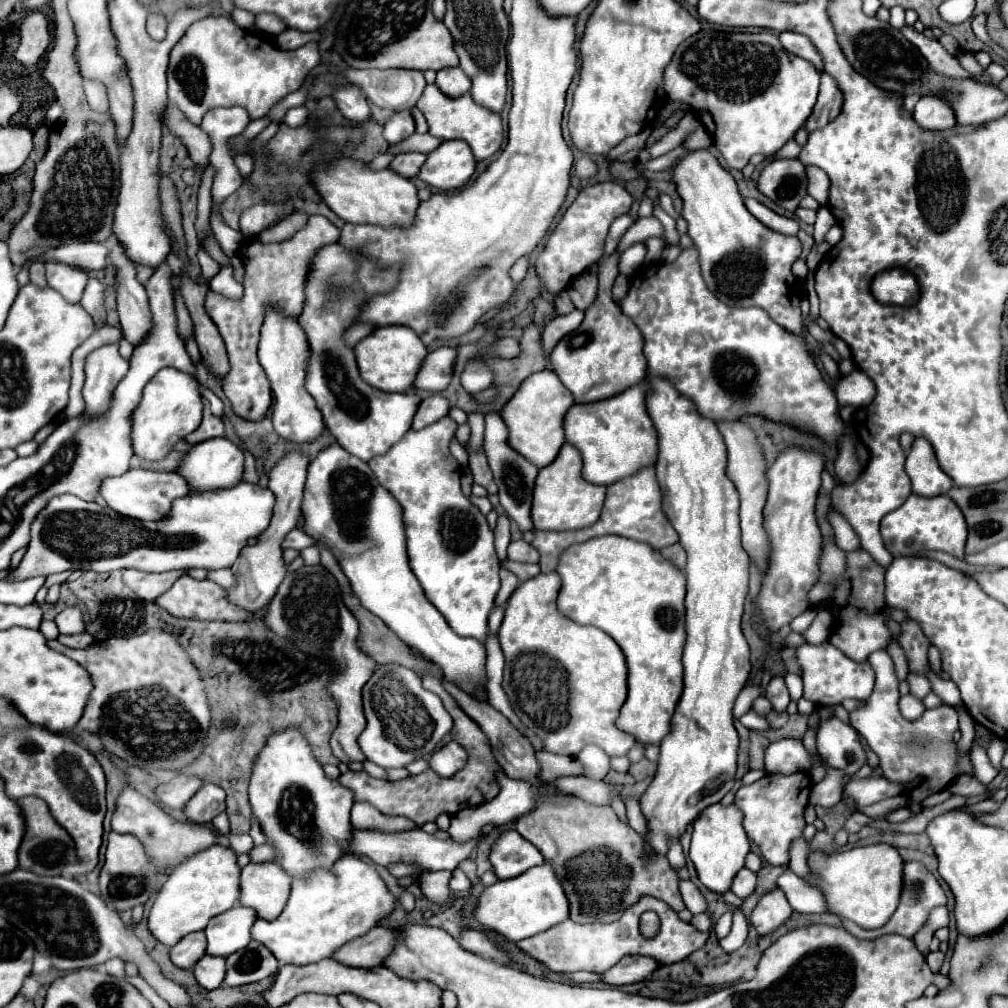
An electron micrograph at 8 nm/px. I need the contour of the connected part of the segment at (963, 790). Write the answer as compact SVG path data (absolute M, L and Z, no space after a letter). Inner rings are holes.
M960 775L949 785L948 790L953 795L973 797L988 793L987 787L982 785L976 778L969 775Z

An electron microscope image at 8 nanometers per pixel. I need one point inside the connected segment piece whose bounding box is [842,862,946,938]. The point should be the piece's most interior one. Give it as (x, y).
(921, 893)

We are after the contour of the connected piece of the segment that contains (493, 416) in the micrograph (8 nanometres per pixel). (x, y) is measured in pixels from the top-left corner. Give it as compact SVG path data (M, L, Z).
M486 412L486 430L484 430L484 448L488 454L488 464L494 474L494 482L498 484L498 496L500 496L500 506L504 512L520 526L522 532L532 530L532 520L530 520L530 504L532 504L532 488L534 488L534 478L536 478L536 466L528 464L520 454L512 452L508 448L508 430L504 428L504 422L500 420L498 412Z

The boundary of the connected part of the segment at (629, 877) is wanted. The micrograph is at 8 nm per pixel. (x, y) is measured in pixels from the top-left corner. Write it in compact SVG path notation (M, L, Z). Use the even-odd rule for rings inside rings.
M578 796L550 798L542 802L538 808L534 808L532 812L520 816L516 822L516 830L522 834L522 838L532 842L542 852L542 856L550 862L570 902L570 920L576 924L614 922L624 914L626 908L634 906L644 894L664 900L676 912L684 908L682 896L678 892L678 874L668 866L668 858L648 856L646 840L638 832L634 832L628 824L620 822L610 806L594 806L584 802Z

